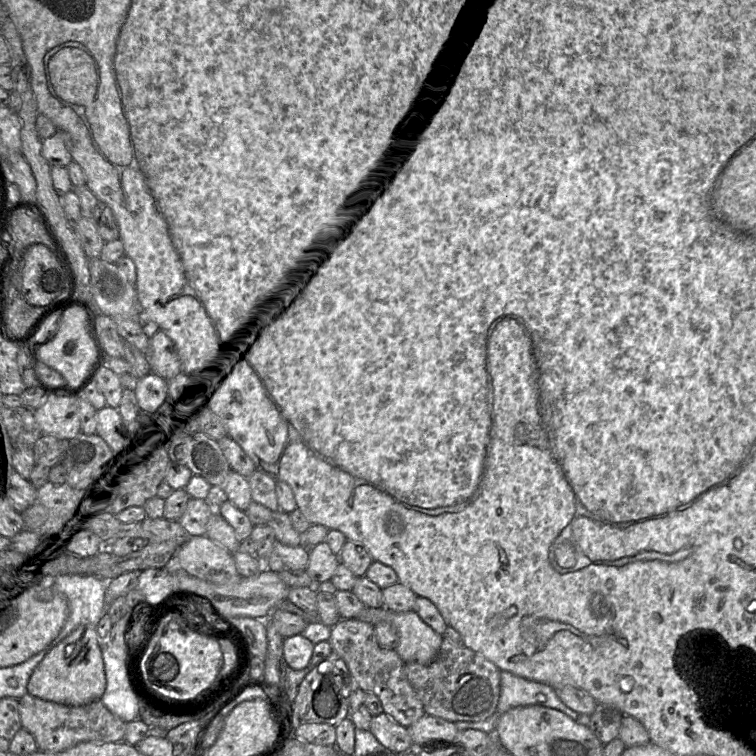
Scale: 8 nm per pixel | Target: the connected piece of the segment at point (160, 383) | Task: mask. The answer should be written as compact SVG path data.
M155 372L138 379L134 390L139 405L149 413L158 410L168 398L168 381Z

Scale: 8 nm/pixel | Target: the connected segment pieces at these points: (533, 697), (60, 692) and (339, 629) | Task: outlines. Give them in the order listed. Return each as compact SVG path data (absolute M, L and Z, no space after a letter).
M501 671L500 696L495 712L482 721L458 721L455 722L455 725L459 731L476 729L495 735L497 722L502 714L515 707L532 705L559 710L576 723L584 726L588 726L590 722L590 716L577 713L567 707L549 685L519 677L508 671Z
M79 626L55 646L34 670L27 686L32 696L69 706L100 700L105 689L102 649L95 626Z
M341 619L331 627L329 643L332 652L336 653L345 662L354 685L365 692L375 694L381 701L384 713L393 721L407 728L425 715L423 704L405 675L405 662L394 649L384 649L378 644L375 636L375 626L359 619Z

